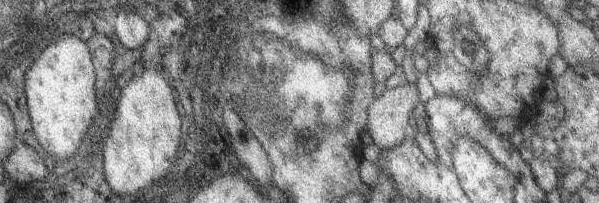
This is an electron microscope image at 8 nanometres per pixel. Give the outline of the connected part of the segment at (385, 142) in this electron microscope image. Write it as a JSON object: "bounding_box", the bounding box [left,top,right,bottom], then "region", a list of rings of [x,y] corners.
{"bounding_box":[364,81,421,150],"region":[[[402,81],[400,85],[392,89],[384,89],[376,95],[375,99],[367,105],[366,129],[364,141],[371,142],[380,150],[396,147],[407,135],[404,132],[406,125],[410,122],[411,111],[421,102],[418,97],[416,84]]]}

